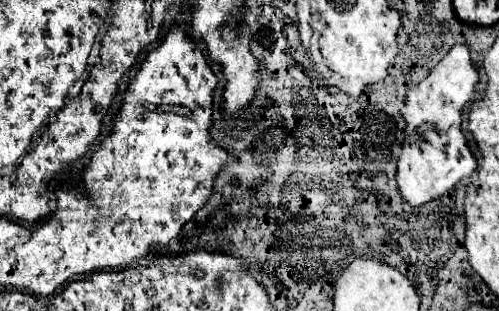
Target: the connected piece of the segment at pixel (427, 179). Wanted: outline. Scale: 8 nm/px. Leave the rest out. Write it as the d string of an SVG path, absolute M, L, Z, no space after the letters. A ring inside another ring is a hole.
M457 43L431 69L431 73L407 93L405 107L401 111L407 123L407 143L403 145L397 165L397 185L409 205L423 205L439 199L441 195L449 193L461 179L471 177L477 169L477 157L469 149L461 131L463 107L477 93L477 85L479 71L471 63L469 47L467 43Z

